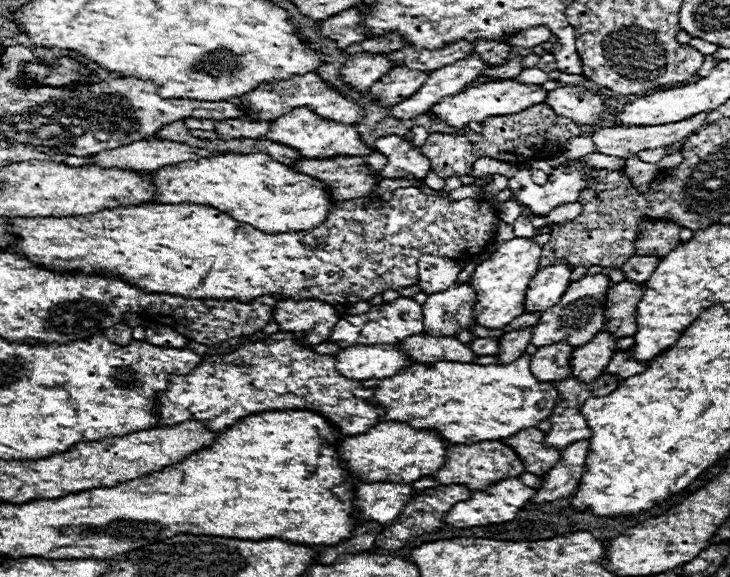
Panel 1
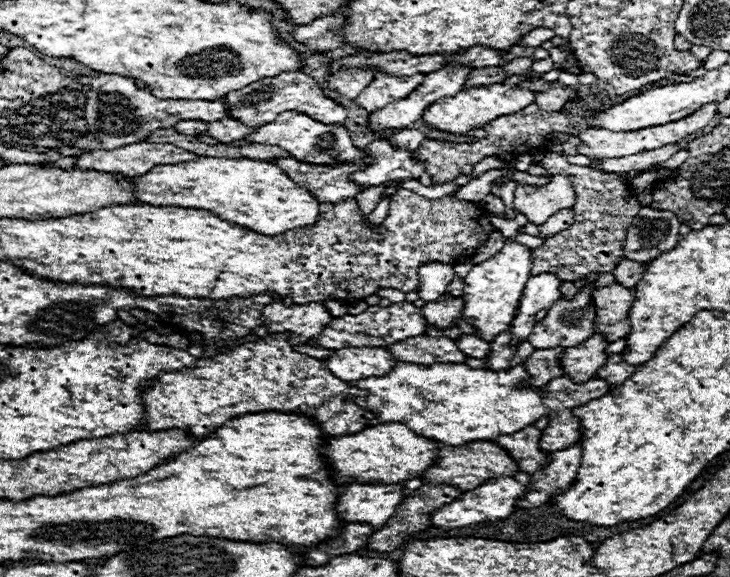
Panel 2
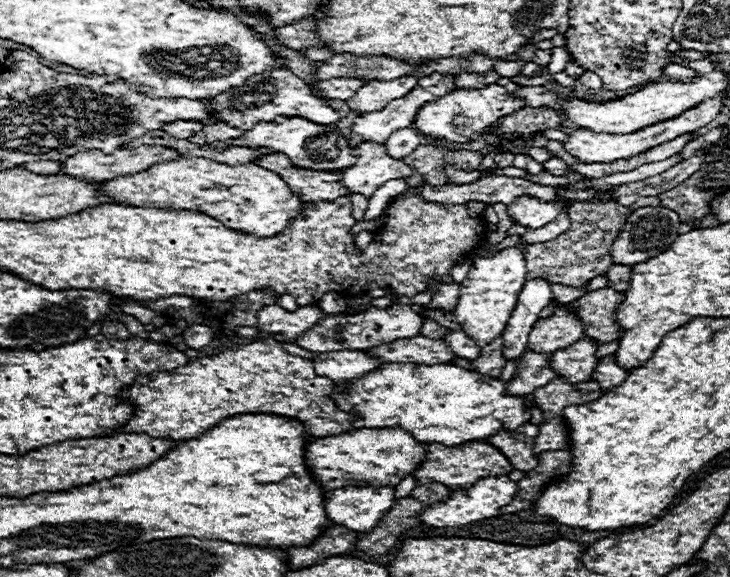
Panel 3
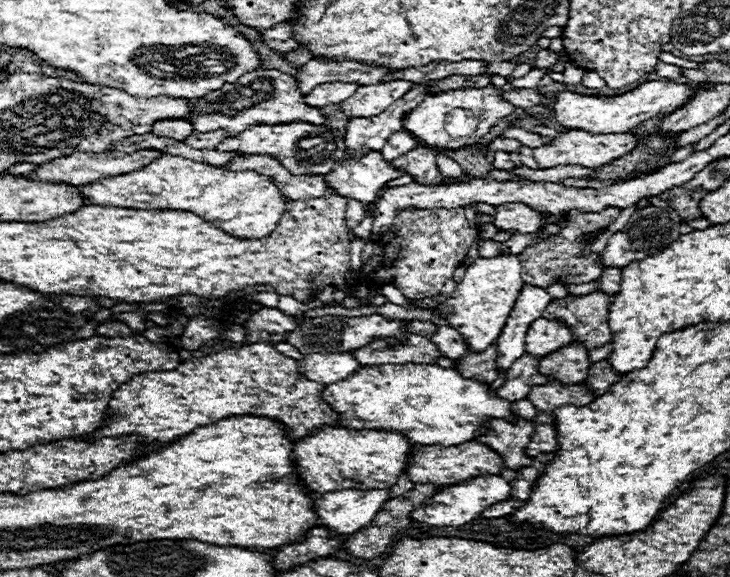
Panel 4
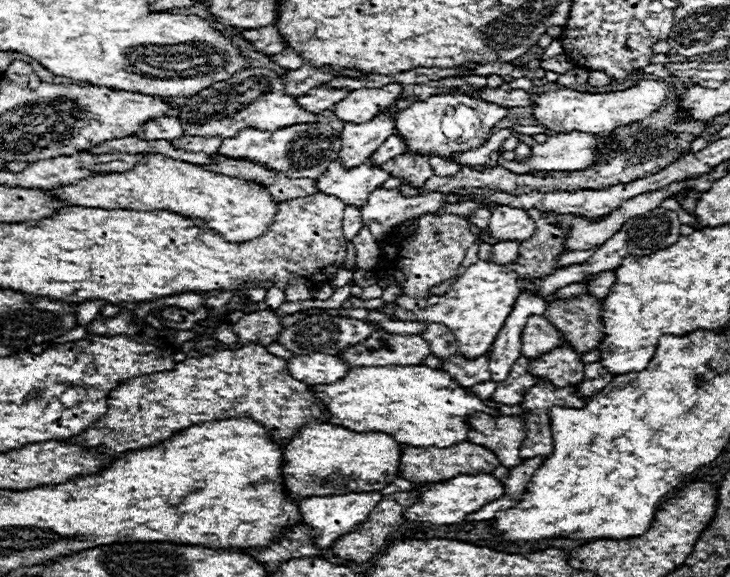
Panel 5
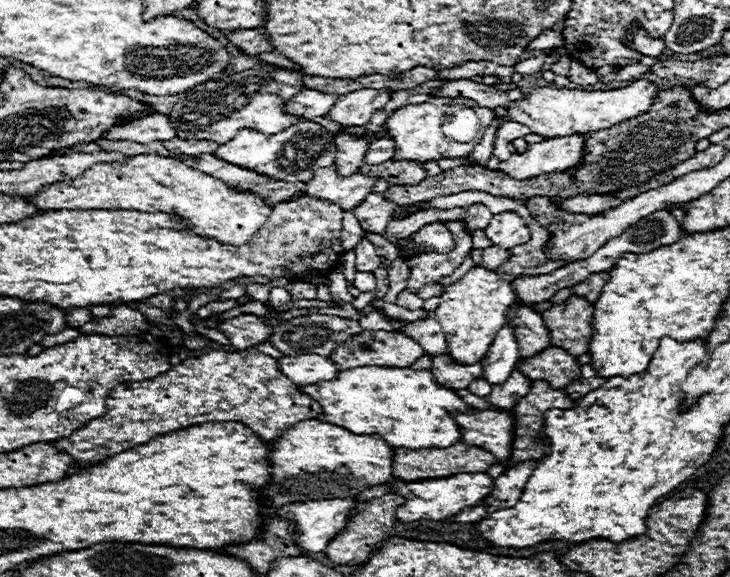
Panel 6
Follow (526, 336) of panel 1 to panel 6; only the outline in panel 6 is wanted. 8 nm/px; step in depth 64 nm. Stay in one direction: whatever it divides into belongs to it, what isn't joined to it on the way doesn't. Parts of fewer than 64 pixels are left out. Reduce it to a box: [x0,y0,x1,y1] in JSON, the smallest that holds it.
[430,356,482,390]

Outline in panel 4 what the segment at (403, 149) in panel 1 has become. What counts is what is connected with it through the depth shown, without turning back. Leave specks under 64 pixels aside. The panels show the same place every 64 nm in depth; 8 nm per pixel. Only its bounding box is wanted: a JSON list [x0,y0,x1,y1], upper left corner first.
[326,152,402,206]

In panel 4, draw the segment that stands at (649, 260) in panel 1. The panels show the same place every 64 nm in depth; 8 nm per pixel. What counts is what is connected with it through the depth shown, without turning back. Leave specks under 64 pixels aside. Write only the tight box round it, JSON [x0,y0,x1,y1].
[596,268,620,294]

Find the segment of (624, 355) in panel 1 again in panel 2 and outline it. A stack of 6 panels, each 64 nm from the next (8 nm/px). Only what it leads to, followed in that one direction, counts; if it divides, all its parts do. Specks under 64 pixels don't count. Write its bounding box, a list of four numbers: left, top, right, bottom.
[596,354,636,386]

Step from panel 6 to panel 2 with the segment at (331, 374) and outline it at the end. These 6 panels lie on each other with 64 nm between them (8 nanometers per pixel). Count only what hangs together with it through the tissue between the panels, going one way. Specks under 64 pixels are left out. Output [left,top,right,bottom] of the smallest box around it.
[324,348,396,380]

